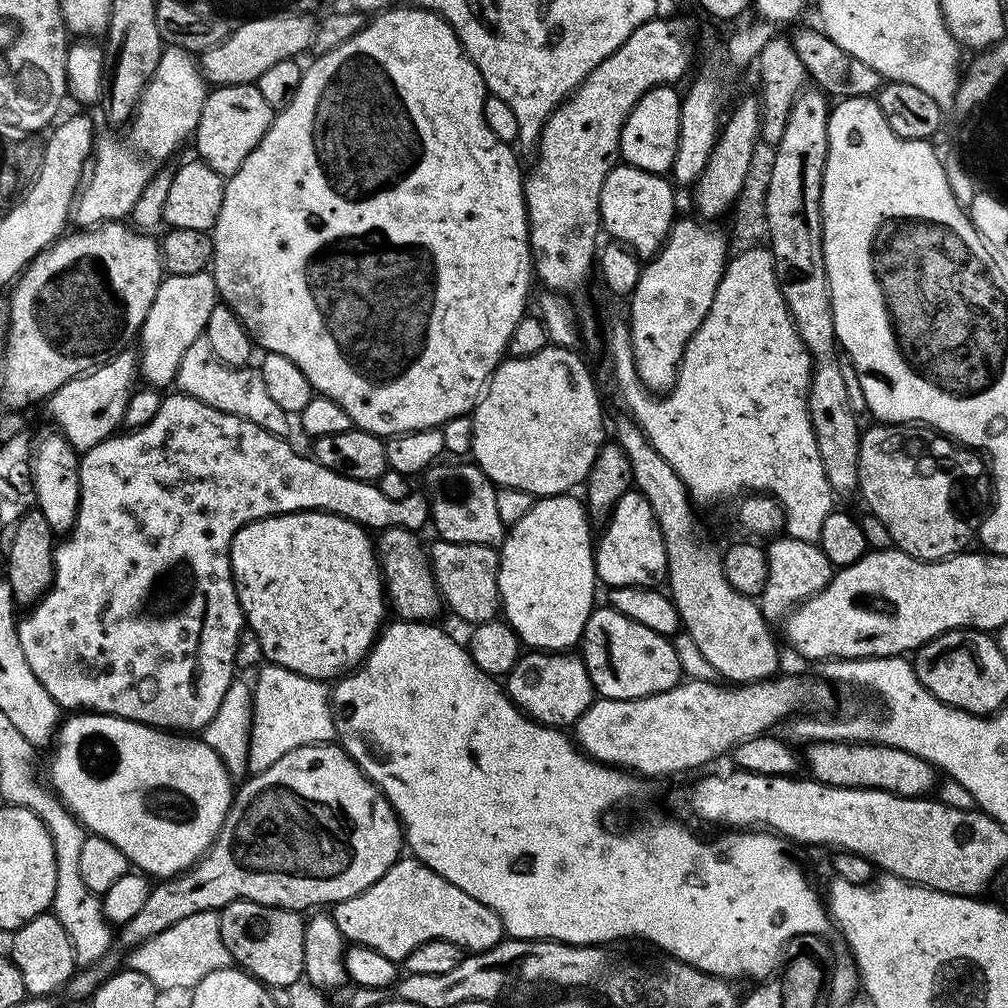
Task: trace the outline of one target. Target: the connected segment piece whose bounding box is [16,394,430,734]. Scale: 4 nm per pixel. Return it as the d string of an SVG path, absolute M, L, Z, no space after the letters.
M175 394L165 395L158 406L158 414L146 426L121 431L107 436L98 446L80 456L80 505L78 518L72 531L64 540L55 545L54 559L61 569L72 567L72 584L82 599L88 600L88 616L60 616L59 587L53 586L36 601L31 609L32 616L20 616L16 625L18 646L34 670L34 678L46 686L46 694L64 710L87 710L92 714L120 716L124 720L133 720L139 724L149 724L151 728L179 730L184 734L196 734L203 730L214 714L222 698L230 690L237 675L236 651L241 632L245 631L244 612L240 609L236 583L232 580L232 543L234 534L242 530L245 524L253 524L267 516L281 516L287 512L333 512L342 518L350 518L364 525L369 530L385 528L405 528L414 533L421 531L423 524L430 520L430 501L423 491L409 491L406 498L395 500L382 494L379 483L358 478L346 478L334 470L319 464L311 455L295 452L283 436L270 434L262 426L234 414L226 414L206 402L193 396Z

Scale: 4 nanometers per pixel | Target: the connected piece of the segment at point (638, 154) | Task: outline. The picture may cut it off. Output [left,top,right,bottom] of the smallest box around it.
[620,86,681,174]

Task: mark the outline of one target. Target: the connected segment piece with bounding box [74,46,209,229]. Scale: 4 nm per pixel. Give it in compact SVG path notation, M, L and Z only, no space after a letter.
M165 47L158 70L154 70L136 106L128 137L123 140L120 136L104 136L95 141L90 175L83 181L74 201L74 220L80 223L77 225L81 229L131 217L134 202L138 202L142 190L146 190L149 182L167 165L164 163L179 150L180 143L195 133L208 94L197 57L185 48Z

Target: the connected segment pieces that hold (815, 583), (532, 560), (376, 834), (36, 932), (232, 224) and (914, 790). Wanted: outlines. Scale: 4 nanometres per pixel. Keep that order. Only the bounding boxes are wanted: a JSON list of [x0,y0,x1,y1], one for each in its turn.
[[758,534,834,622],[498,494,597,652],[119,743,405,946],[10,914,77,998],[210,6,534,438],[802,740,937,798]]

